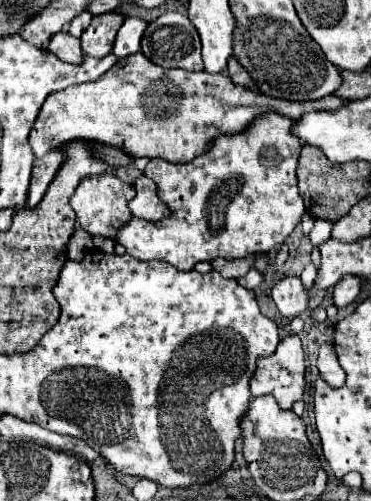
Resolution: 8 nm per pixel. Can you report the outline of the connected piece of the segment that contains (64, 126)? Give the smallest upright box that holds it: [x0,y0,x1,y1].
[29,52,347,162]

